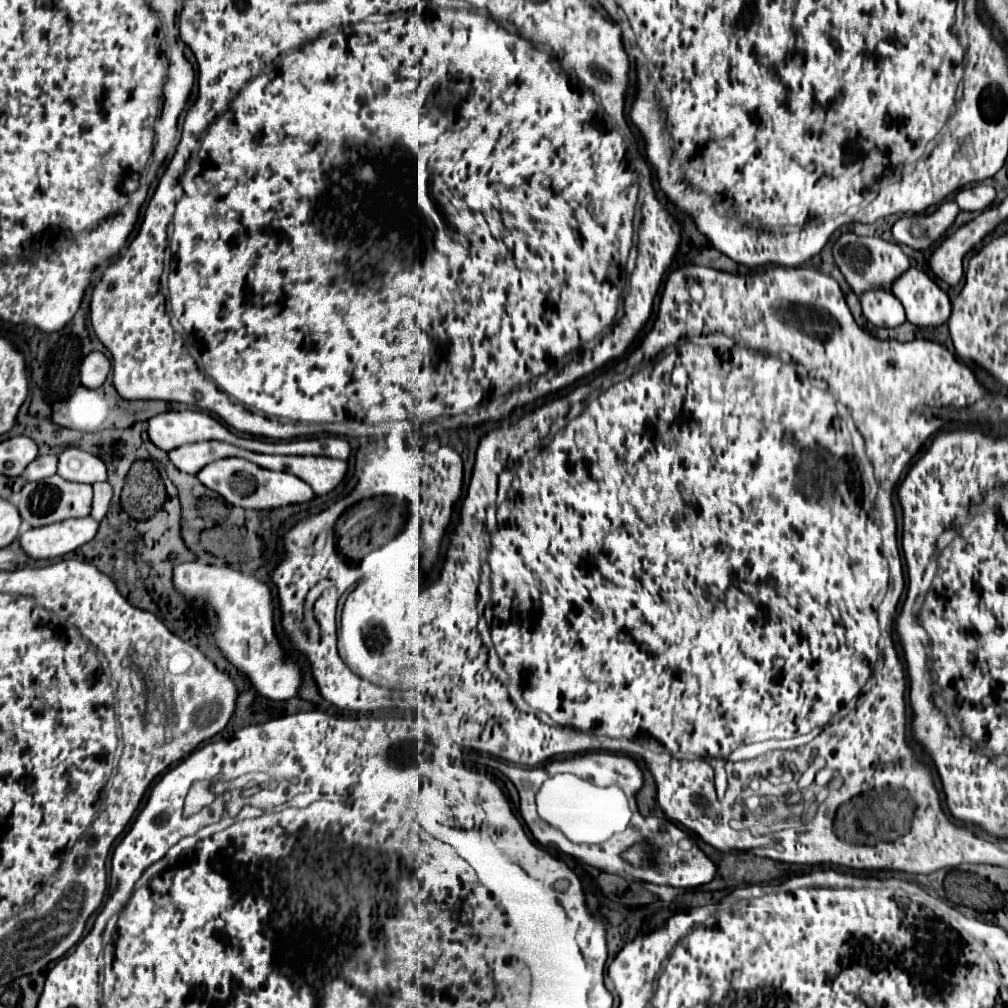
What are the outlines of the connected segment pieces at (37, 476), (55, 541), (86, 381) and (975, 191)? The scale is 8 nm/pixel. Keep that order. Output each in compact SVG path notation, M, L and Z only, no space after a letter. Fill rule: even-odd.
M42 455L38 459L34 459L22 473L22 477L26 481L40 481L44 477L50 477L56 473L56 463L58 463L58 457L56 455Z
M90 517L66 519L54 525L24 531L20 535L20 547L34 561L54 559L88 543L96 535L96 529L98 521Z
M94 351L90 353L90 357L86 357L82 361L82 367L80 367L80 379L82 379L82 385L88 387L88 389L98 389L102 387L102 383L106 381L110 373L110 361L104 353L100 351Z
M978 183L974 187L964 187L954 195L954 201L958 203L960 209L964 211L984 211L990 207L990 203L994 201L996 191L990 185Z

